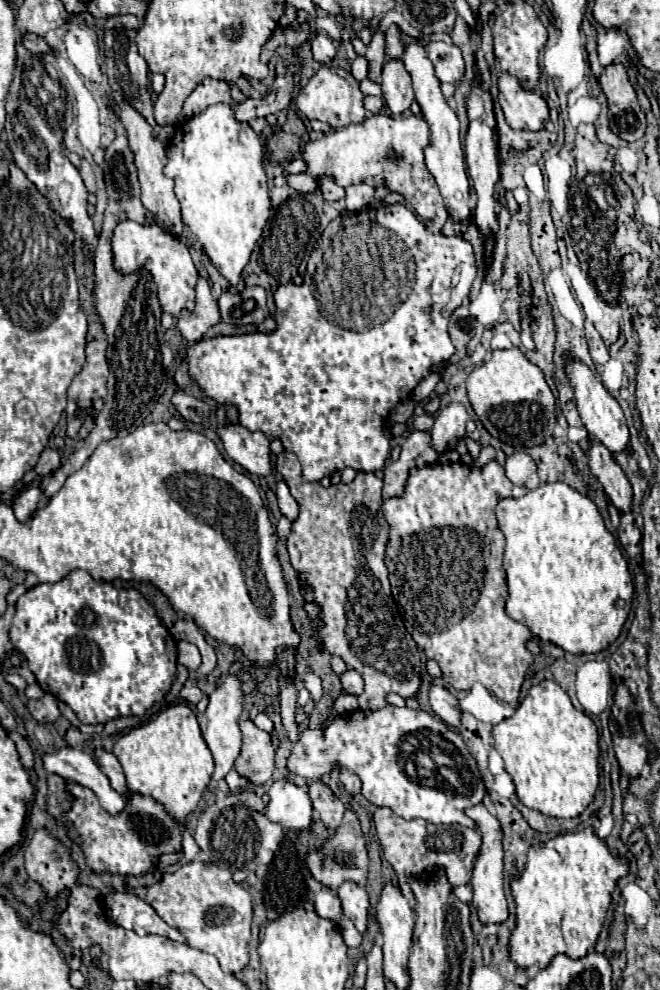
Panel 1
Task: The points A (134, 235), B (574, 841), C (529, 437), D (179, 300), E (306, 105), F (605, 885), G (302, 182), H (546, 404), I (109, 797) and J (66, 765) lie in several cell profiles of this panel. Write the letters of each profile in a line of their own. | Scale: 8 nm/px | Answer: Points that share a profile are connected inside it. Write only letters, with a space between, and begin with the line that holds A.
A D
B F
C H
E
G
I J

